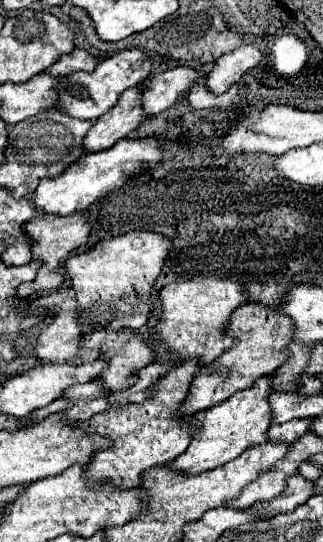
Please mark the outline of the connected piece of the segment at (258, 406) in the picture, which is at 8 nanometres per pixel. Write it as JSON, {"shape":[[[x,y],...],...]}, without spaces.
{"shape":[[[260,377],[254,381],[250,389],[242,389],[222,401],[216,407],[198,411],[190,417],[192,423],[198,423],[196,433],[192,435],[192,441],[188,449],[166,463],[168,469],[172,471],[182,471],[184,475],[200,475],[204,471],[210,471],[218,465],[224,465],[232,459],[236,459],[244,449],[252,445],[260,445],[266,441],[266,431],[270,427],[270,405],[268,405],[268,395],[270,395],[270,377]]]}

